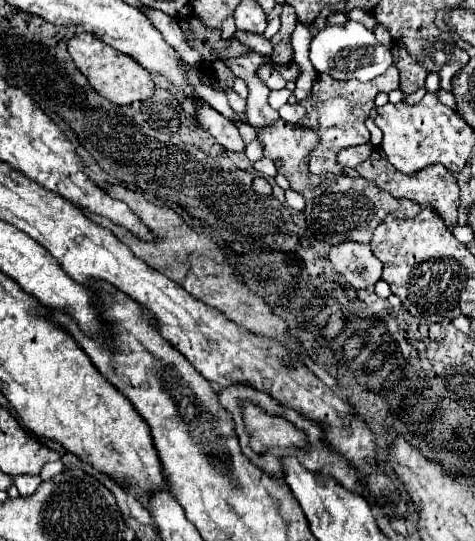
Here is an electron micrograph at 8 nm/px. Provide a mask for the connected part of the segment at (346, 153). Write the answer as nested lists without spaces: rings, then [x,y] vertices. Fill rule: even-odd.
[[[361,144],[361,146],[351,146],[351,148],[343,148],[337,154],[337,164],[339,166],[351,166],[355,168],[355,164],[363,162],[365,156],[370,156],[373,151],[371,144]]]

